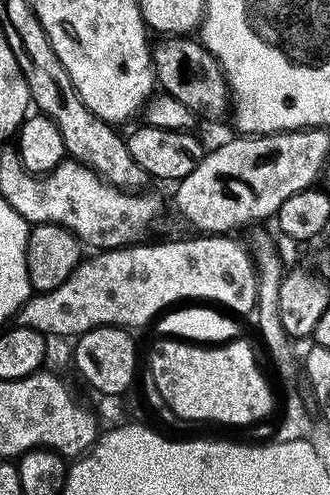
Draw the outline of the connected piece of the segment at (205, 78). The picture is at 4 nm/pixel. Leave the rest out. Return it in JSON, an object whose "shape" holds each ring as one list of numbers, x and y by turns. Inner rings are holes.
{"shape":[[167,36,153,46,154,76,161,92,172,99,180,99,199,118,218,121,232,109,232,94,226,73,220,63,206,50,201,40],[194,40,194,41,190,41]]}

